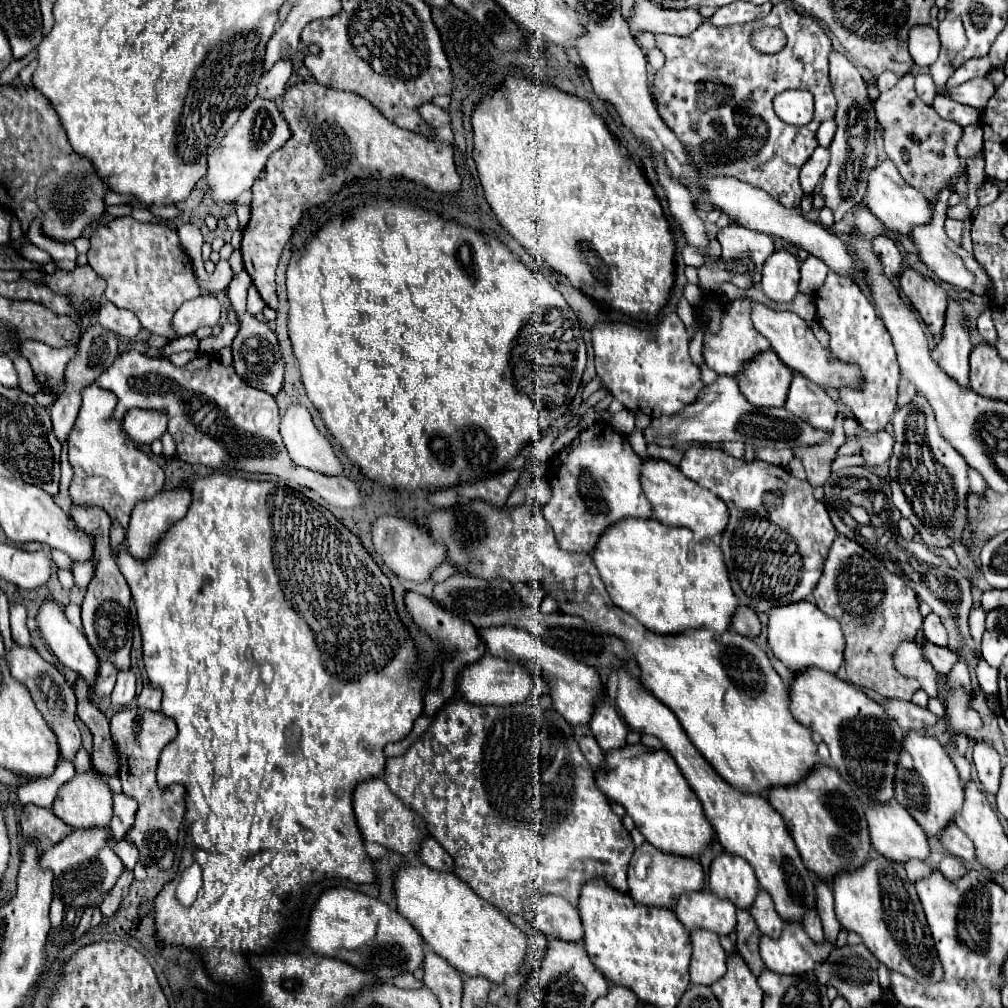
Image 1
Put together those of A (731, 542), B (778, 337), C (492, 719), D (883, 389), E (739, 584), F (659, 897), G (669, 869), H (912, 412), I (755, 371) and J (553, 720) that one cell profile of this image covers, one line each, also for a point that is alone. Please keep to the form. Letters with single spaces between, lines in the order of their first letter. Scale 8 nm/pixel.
A E
B
C J
D
F G
H
I

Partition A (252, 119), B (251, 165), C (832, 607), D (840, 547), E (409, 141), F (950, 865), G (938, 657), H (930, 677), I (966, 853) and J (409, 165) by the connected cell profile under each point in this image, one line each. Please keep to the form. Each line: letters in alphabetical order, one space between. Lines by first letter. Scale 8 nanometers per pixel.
A B
C D
E J
F
G
H
I

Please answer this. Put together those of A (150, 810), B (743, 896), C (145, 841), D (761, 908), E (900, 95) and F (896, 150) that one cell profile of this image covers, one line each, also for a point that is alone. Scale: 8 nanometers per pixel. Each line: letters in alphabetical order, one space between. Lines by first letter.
A C
B
D
E F

